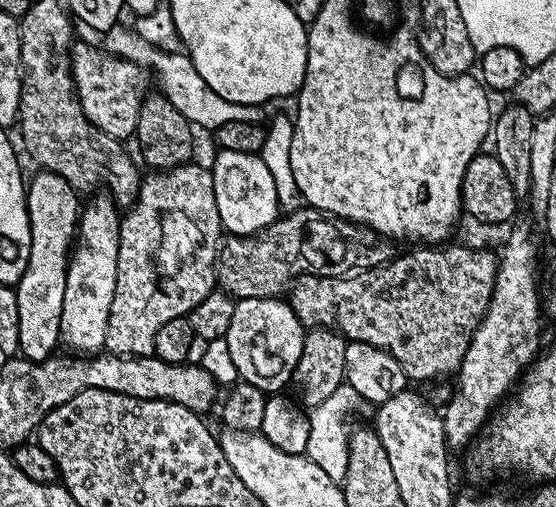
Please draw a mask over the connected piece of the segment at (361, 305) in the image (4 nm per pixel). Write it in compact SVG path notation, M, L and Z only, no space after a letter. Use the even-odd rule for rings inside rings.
M424 245L419 249L413 250L416 251L413 255L404 255L401 259L399 257L393 257L380 267L370 267L367 271L357 271L347 275L301 275L287 292L286 302L292 306L294 313L298 317L298 321L303 323L305 328L331 327L339 331L345 340L353 343L369 343L375 347L385 348L400 362L402 369L408 374L409 380L440 379L443 375L455 376L459 372L460 362L466 357L466 349L470 345L474 329L478 329L478 325L490 305L490 297L494 293L498 255L495 250L475 251L472 247L448 246Z

